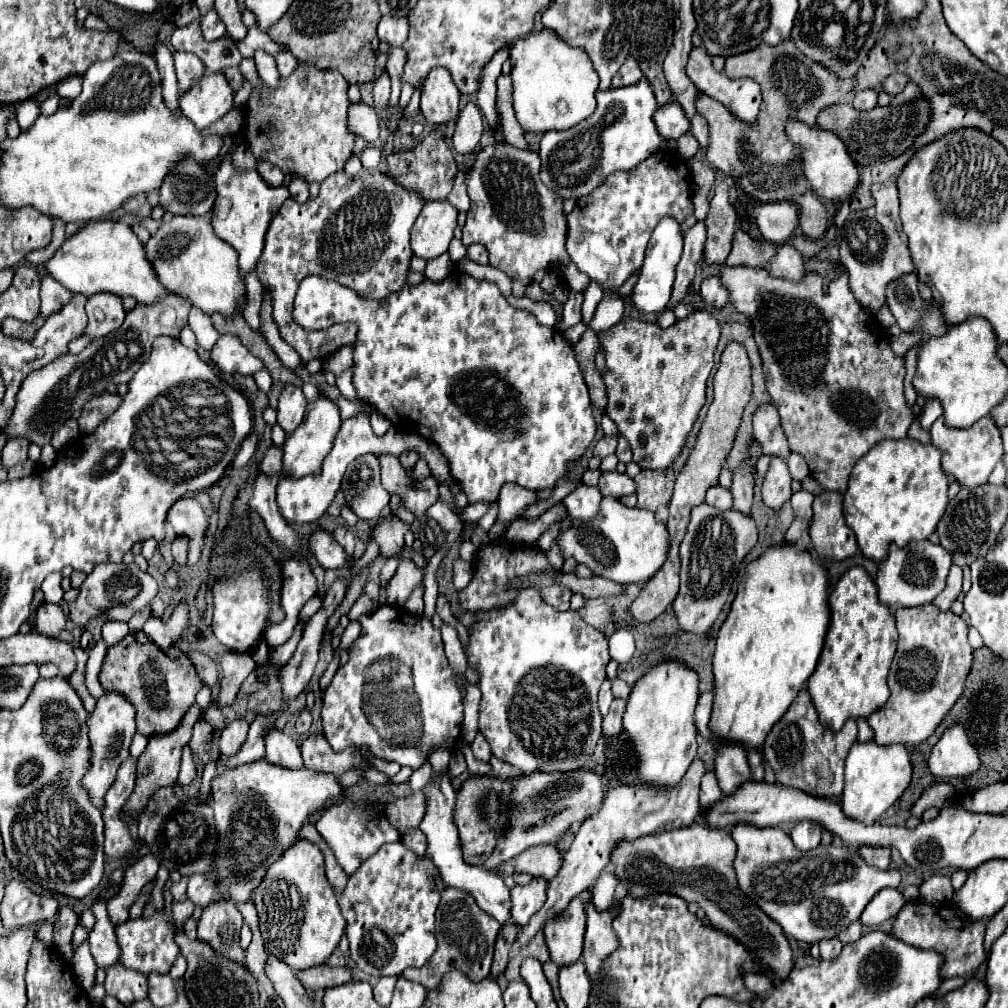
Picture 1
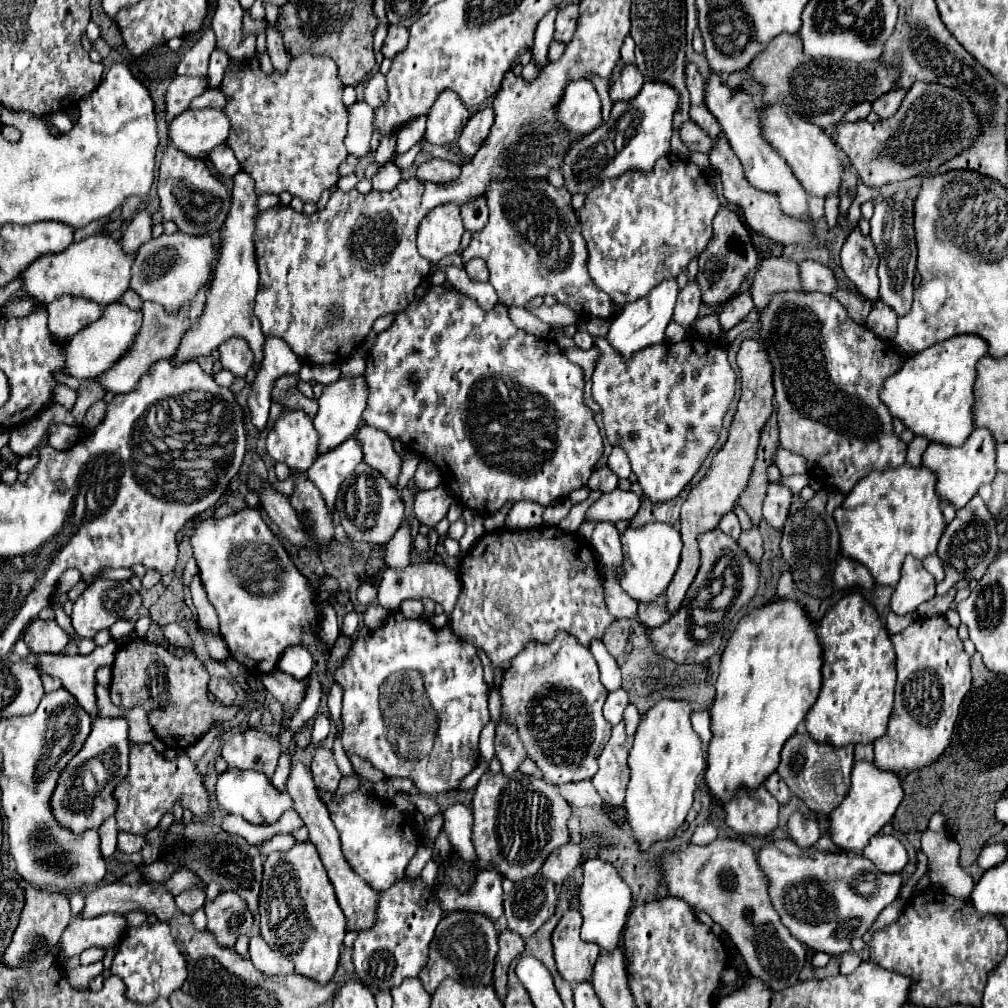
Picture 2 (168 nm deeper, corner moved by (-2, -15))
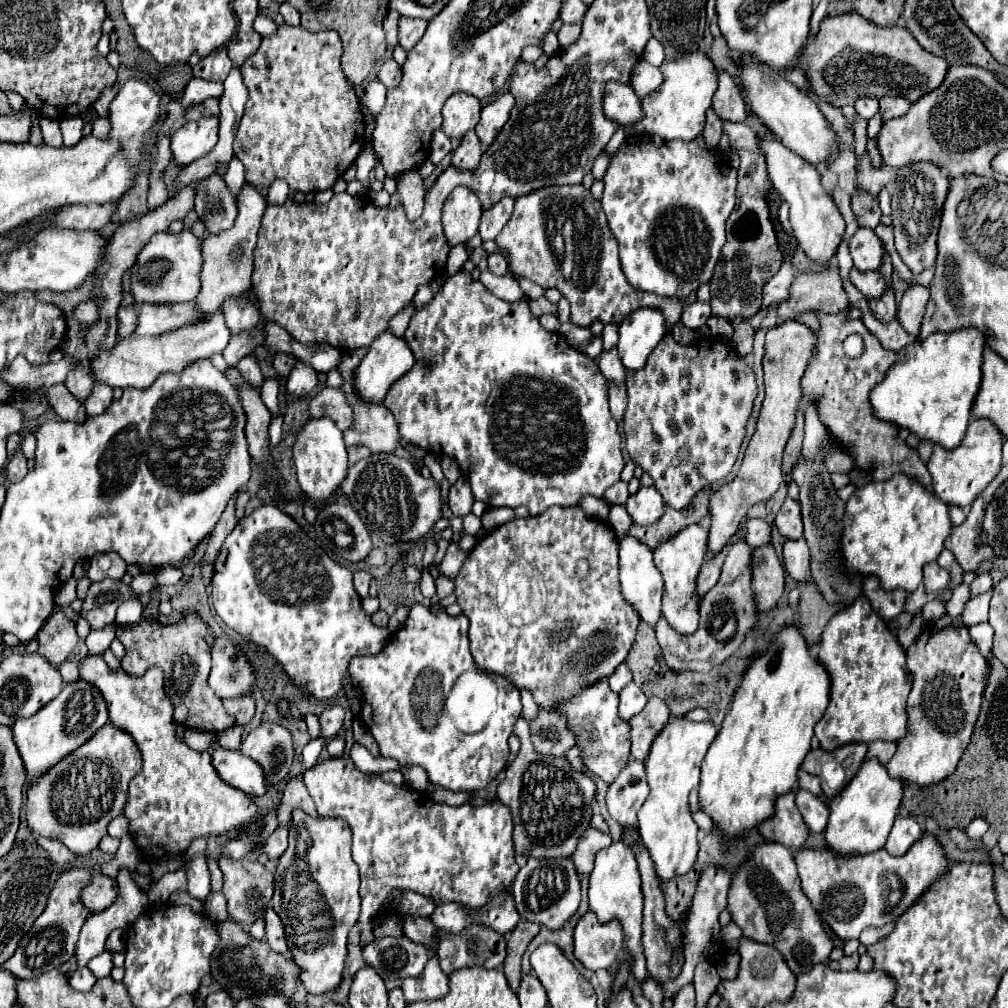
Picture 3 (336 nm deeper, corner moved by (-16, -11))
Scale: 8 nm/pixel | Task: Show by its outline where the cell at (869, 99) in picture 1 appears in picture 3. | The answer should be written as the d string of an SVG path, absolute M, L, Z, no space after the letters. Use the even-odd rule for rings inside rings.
M868 96L856 100L854 106L856 106L856 112L858 112L860 116L864 116L866 120L870 120L870 118L878 112L878 100L872 100L872 98L868 98Z

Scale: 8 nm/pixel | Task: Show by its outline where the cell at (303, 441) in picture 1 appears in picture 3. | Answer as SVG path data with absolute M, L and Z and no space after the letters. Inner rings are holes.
M390 330L382 332L380 336L376 336L376 340L370 344L368 354L364 356L364 360L360 362L358 370L356 370L356 390L360 394L362 400L366 402L380 402L384 400L386 392L390 390L392 382L396 382L400 376L404 376L404 372L408 372L414 366L414 356L412 350L408 348L408 342L402 336L394 336Z

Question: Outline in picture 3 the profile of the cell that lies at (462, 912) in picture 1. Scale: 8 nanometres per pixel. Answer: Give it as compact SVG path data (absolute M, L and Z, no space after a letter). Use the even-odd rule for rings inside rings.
M472 926L462 934L442 934L438 958L446 974L468 966L498 968L506 958L506 940L490 928Z

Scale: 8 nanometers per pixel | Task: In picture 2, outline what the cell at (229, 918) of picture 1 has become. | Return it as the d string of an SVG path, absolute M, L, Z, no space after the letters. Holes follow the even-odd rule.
M222 892L214 902L204 906L208 916L208 930L226 948L234 948L240 934L252 930L252 914L236 892Z

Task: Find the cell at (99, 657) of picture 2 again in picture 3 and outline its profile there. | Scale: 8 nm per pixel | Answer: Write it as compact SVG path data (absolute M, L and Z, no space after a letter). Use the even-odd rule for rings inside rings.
M86 656L84 660L80 660L80 678L88 680L90 684L94 684L106 704L108 704L108 712L110 712L110 722L116 728L122 728L124 732L128 732L132 736L132 740L136 742L138 750L142 752L142 772L136 774L132 778L132 784L128 788L128 800L124 806L124 816L130 822L130 836L134 838L140 854L146 860L160 860L160 850L164 856L172 856L172 854L184 854L190 846L190 842L194 838L208 838L208 836L226 836L232 832L244 832L250 842L252 842L252 850L258 850L260 854L268 856L270 860L278 860L288 844L289 827L280 826L276 828L268 840L262 840L262 832L264 828L260 828L262 816L254 810L258 810L258 806L254 804L254 798L240 792L238 788L232 788L230 784L226 784L224 780L218 778L214 766L212 766L212 758L210 752L196 752L190 746L186 746L186 742L182 738L176 736L176 726L174 726L174 704L166 694L164 688L164 672L158 666L148 668L148 672L144 672L142 676L126 676L126 672L120 670L110 670L106 666L106 662L102 660L102 656Z

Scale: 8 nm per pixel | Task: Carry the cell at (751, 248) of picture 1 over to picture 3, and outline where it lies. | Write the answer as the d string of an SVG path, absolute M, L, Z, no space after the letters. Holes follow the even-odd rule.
M838 266L826 268L820 274L798 274L790 296L778 306L782 320L792 320L802 312L836 314L850 308Z

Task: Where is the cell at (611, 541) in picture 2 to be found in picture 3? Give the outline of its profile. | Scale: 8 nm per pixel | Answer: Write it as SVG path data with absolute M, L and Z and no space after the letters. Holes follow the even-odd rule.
M628 534L620 538L620 586L624 600L628 600L628 604L638 612L638 616L646 624L656 628L658 620L662 618L664 580L660 576L660 570L654 566L652 550Z

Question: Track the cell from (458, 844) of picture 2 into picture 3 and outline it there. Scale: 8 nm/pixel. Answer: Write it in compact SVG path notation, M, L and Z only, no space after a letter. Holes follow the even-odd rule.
M350 756L330 758L326 762L318 762L314 768L304 772L304 782L312 800L316 802L316 810L320 816L342 816L348 820L352 828L352 856L360 866L360 896L362 896L362 912L358 916L360 928L360 946L366 946L374 940L374 924L380 916L382 904L392 890L400 892L418 892L436 902L436 906L458 902L466 908L482 908L492 896L500 892L508 892L512 880L516 880L518 864L514 860L514 844L512 844L512 816L508 806L500 802L490 802L484 806L448 806L434 802L428 792L420 792L408 788L406 784L384 782L376 774L360 772Z

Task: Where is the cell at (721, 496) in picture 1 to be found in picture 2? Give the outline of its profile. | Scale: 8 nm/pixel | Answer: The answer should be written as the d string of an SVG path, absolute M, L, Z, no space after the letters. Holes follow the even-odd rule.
M728 512L726 516L722 516L718 528L720 528L722 532L726 532L728 536L732 536L734 540L738 540L738 536L740 536L740 532L742 532L742 528L740 528L740 524L738 524L738 518L736 518L732 512Z

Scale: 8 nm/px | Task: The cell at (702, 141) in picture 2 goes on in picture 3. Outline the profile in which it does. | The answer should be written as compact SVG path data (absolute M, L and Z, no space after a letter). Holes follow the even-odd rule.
M724 122L724 132L730 138L732 150L760 150L758 136L760 132L754 130L752 124L748 122Z

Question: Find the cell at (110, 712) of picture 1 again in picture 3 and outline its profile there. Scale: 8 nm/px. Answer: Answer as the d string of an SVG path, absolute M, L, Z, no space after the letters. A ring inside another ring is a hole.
M112 722L104 724L78 750L70 752L68 756L64 756L64 760L60 760L60 764L54 764L44 776L38 776L34 782L30 782L28 800L26 800L28 828L38 836L56 838L64 842L72 852L80 856L90 854L94 848L98 848L102 836L106 836L106 826L110 824L110 820L122 814L128 794L128 782L140 772L140 768L142 768L142 756L134 740L128 736L128 732L116 728Z

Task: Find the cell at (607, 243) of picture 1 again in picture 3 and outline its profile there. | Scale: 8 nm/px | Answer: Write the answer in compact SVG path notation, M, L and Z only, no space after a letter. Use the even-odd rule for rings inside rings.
M628 136L620 144L604 174L606 188L600 202L606 212L608 226L620 246L622 270L634 288L682 300L712 280L714 266L718 264L720 250L726 242L724 226L736 206L736 170L740 166L737 153L732 154L730 160L720 154L720 150L706 146L702 136L692 142L668 142L658 136Z

